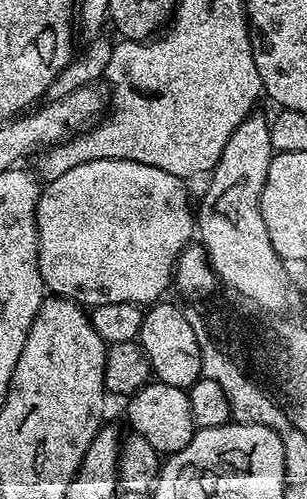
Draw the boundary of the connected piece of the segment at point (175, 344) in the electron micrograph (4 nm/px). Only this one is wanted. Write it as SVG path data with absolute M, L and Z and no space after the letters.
M168 299L153 304L144 313L138 344L144 348L148 362L152 364L155 380L170 383L170 387L186 390L200 380L202 376L200 344L194 335L194 327L190 327L190 323L186 323L186 315L181 306L171 305Z

